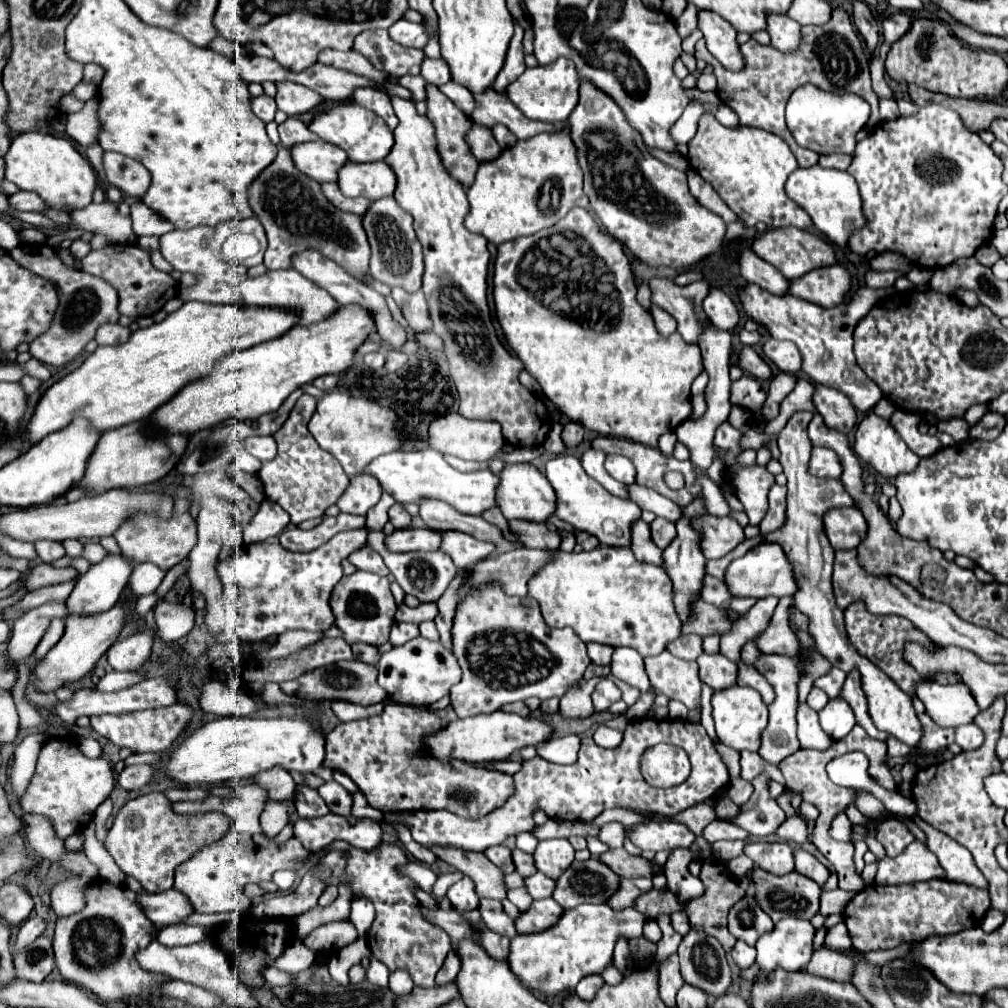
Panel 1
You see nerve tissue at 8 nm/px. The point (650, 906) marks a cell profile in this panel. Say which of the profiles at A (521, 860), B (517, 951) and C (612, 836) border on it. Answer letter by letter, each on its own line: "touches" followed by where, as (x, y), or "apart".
A: apart
B: touches (641, 912)
C: apart

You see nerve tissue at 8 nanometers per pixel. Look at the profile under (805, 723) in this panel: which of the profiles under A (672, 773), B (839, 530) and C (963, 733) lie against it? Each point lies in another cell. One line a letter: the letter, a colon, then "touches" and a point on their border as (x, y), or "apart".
A: apart
B: apart
C: apart

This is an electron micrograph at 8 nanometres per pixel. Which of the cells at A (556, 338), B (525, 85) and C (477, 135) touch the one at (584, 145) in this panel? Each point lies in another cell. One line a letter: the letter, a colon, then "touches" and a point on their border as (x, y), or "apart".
A: touches (604, 229)
B: touches (577, 103)
C: apart

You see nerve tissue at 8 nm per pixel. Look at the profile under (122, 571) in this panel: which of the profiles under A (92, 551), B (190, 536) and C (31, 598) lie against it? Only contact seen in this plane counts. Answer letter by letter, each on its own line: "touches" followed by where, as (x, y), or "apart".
A: touches (100, 560)
B: touches (127, 557)
C: touches (71, 591)

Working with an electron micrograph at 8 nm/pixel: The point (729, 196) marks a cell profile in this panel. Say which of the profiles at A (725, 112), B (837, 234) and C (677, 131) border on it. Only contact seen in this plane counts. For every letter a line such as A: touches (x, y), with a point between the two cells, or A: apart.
A: touches (722, 124)
B: touches (796, 202)
C: touches (694, 134)

